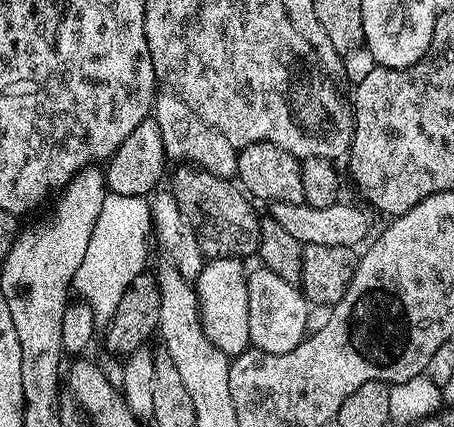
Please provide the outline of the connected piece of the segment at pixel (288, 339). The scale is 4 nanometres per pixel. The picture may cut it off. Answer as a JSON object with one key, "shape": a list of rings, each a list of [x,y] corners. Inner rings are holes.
{"shape":[[[260,266],[257,269],[257,272],[254,270],[248,272],[248,321],[251,347],[260,348],[270,354],[286,354],[297,348],[306,338],[310,328],[308,323],[310,305],[297,285],[286,282],[286,278],[278,278],[278,274],[274,274],[269,268]]]}

